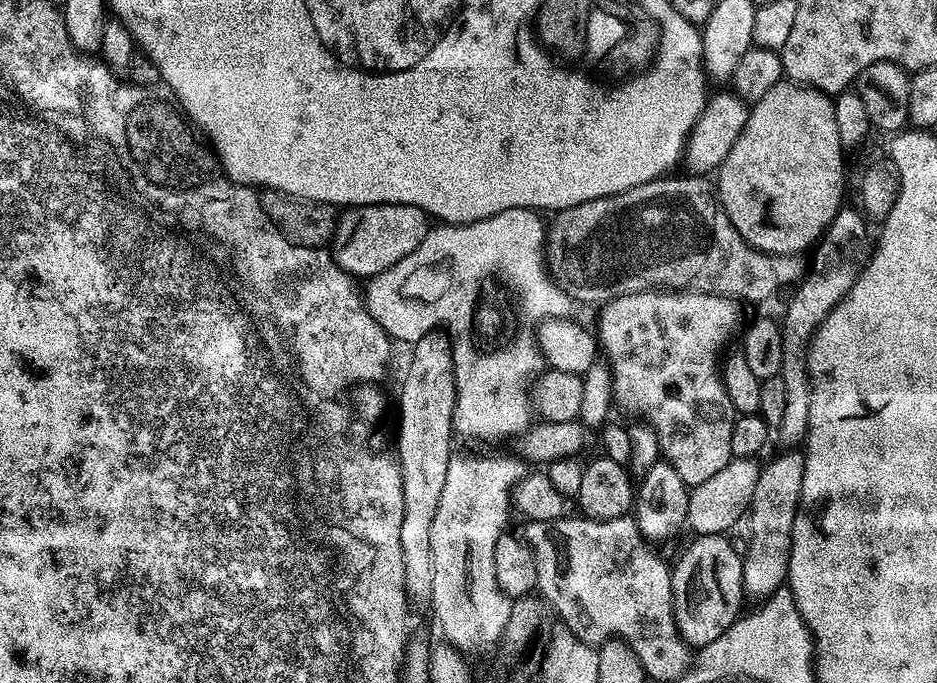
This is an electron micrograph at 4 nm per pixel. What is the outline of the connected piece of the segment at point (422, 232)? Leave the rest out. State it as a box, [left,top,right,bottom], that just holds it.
[330,204,429,278]

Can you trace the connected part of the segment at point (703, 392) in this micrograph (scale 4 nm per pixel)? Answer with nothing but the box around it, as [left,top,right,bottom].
[598,290,741,486]

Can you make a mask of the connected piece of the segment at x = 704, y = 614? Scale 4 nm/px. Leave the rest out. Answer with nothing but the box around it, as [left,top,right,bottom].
[672,535,746,650]

